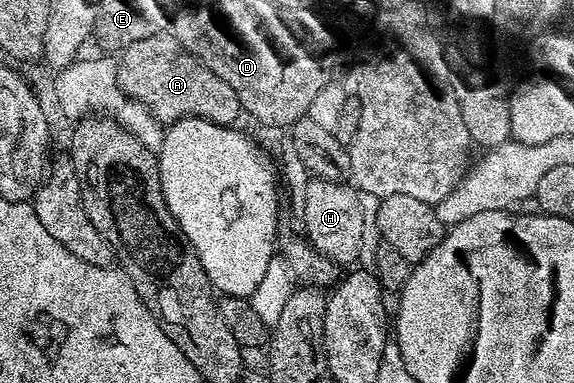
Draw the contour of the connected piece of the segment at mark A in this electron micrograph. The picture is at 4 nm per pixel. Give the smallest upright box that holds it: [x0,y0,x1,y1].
[117,34,243,127]

